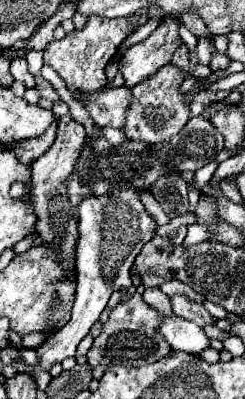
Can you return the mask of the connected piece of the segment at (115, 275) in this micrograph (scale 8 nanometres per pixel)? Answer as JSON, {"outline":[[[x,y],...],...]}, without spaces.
{"outline":[[[123,188],[109,196],[87,196],[79,204],[79,242],[77,242],[77,294],[71,310],[71,320],[65,328],[57,330],[51,338],[37,348],[37,368],[51,370],[53,364],[63,362],[69,356],[75,356],[79,342],[87,336],[89,328],[99,320],[101,312],[107,306],[107,300],[119,286],[131,286],[129,270],[143,248],[157,230],[157,222],[147,214],[141,204],[135,188]]]}

